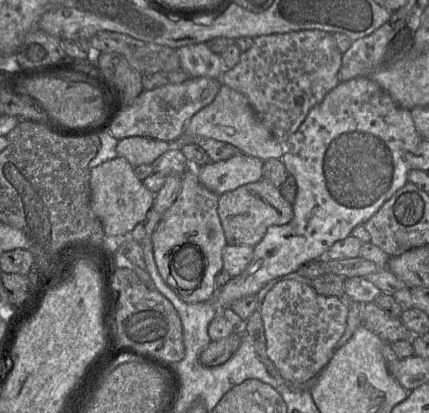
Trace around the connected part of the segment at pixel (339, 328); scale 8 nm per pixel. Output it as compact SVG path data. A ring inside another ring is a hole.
M295 280L280 281L266 294L261 303L266 352L288 384L306 384L318 376L345 331L347 316L345 298L321 295Z

